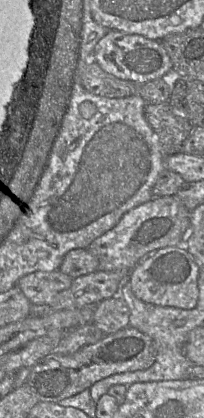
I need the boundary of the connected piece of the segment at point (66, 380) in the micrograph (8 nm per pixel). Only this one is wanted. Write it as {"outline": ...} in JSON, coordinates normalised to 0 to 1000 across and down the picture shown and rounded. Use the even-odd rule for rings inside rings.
{"outline":[[[627,780],[343,849],[250,844],[142,880],[127,921],[196,962],[255,962],[353,950],[475,911],[564,895],[711,885],[770,854],[760,816],[667,785]]]}

